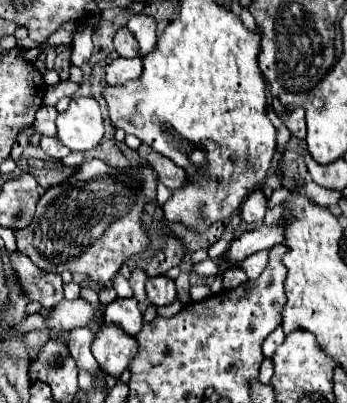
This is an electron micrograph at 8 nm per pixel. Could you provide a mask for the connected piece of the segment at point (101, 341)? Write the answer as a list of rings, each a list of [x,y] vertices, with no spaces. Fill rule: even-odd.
[[[102,325],[92,341],[92,355],[98,365],[108,371],[112,377],[122,375],[138,349],[138,343],[132,335],[124,333],[116,325]]]

